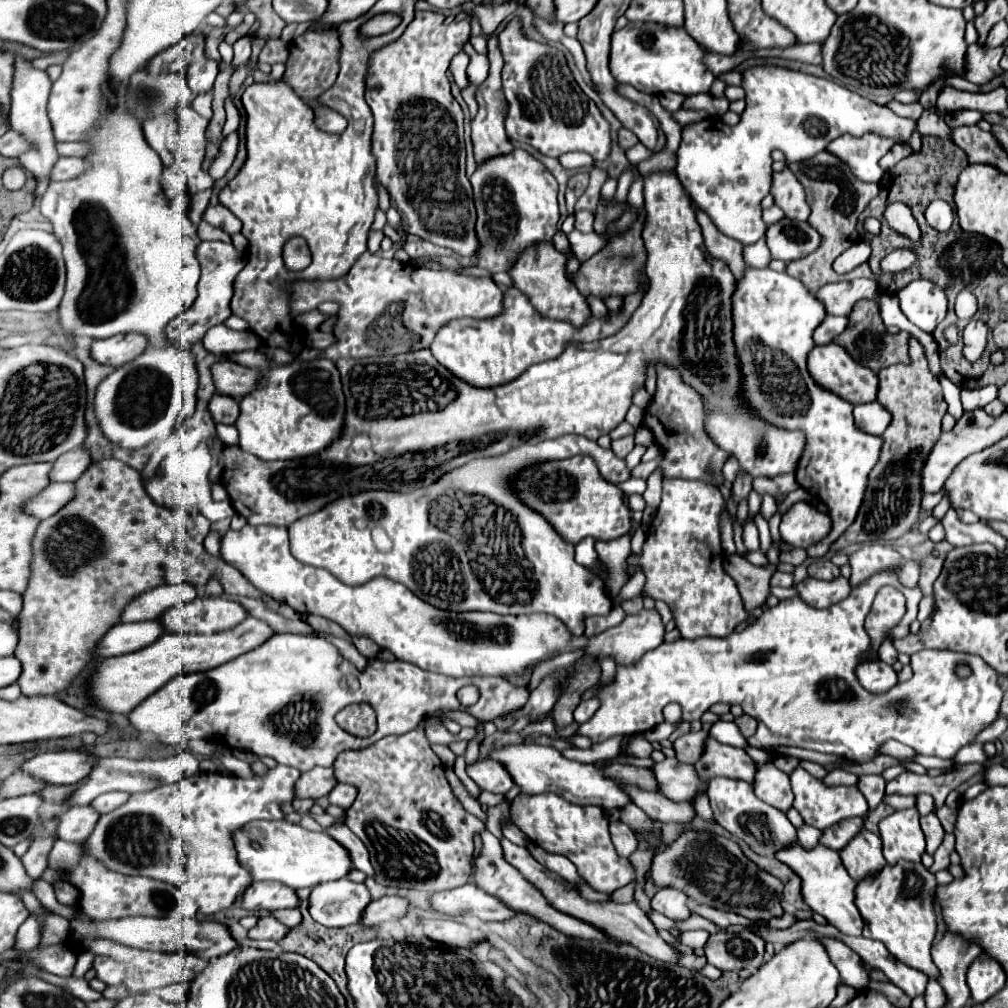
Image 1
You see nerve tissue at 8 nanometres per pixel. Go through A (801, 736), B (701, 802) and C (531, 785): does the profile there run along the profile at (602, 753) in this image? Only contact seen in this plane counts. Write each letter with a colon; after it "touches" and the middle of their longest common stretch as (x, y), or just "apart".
A: touches (607, 739)
B: apart
C: touches (576, 760)

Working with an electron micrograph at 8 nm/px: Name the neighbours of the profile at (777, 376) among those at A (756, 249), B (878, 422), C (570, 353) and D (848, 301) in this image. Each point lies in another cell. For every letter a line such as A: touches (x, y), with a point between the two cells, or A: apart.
A: touches (748, 266)
B: touches (861, 429)
C: touches (735, 344)
D: touches (822, 303)

